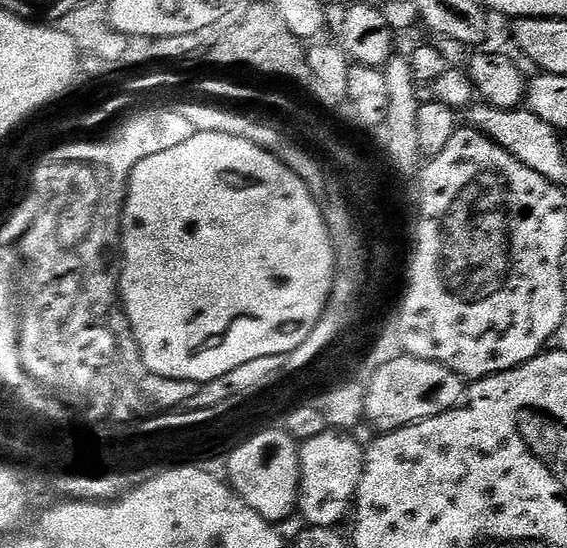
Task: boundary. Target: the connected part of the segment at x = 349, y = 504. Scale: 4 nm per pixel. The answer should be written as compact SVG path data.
M326 431L303 442L300 451L299 516L304 516L309 526L333 528L339 526L344 516L353 508L356 492L364 470L365 450L355 441L355 436L344 431Z

